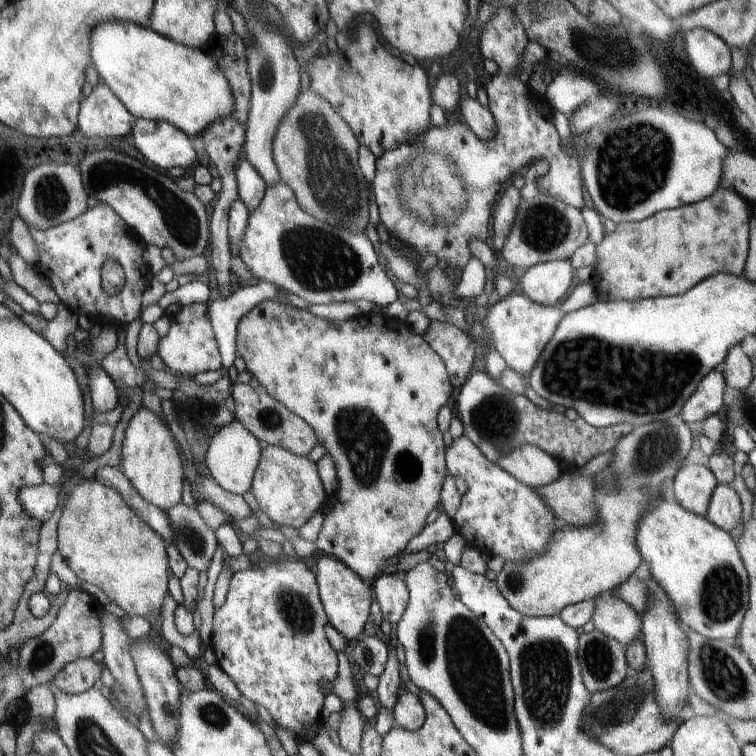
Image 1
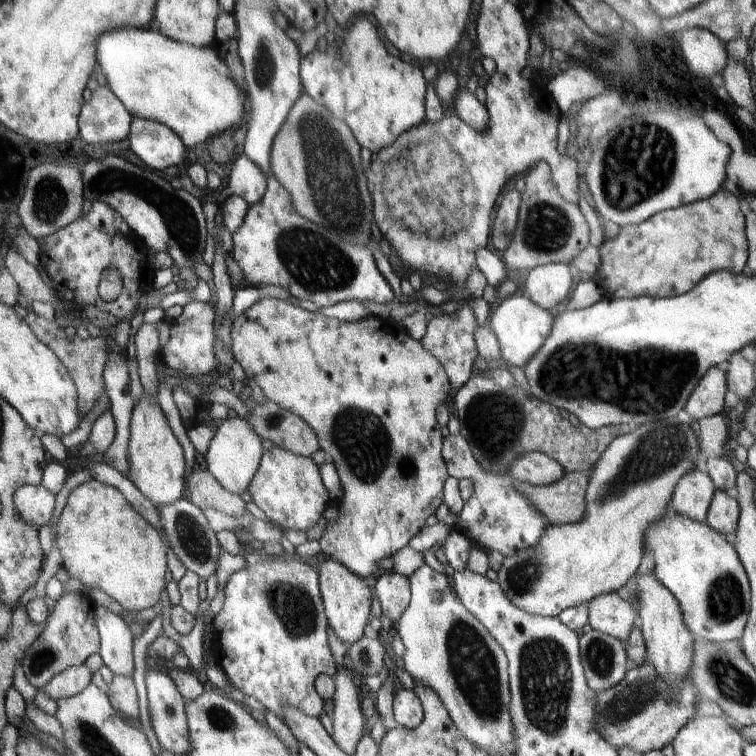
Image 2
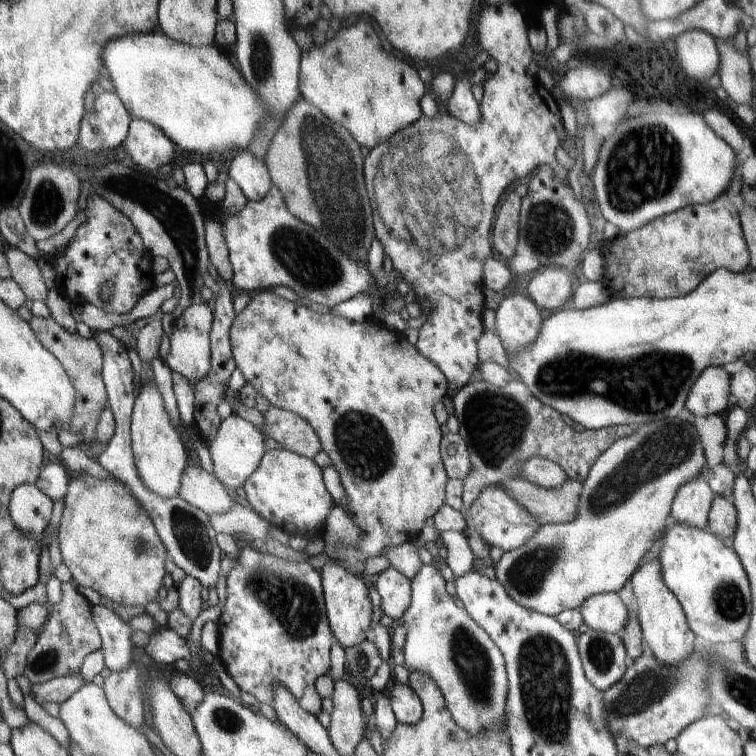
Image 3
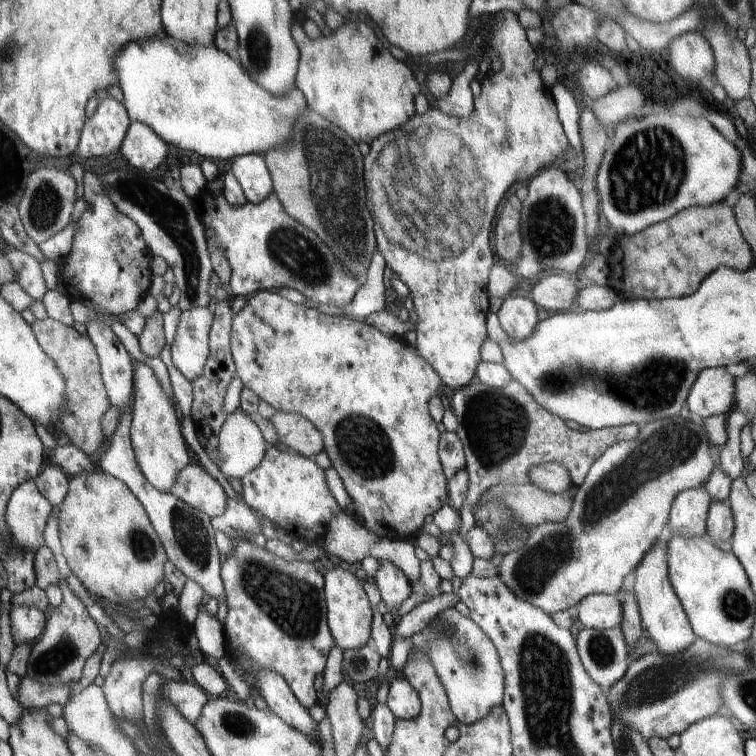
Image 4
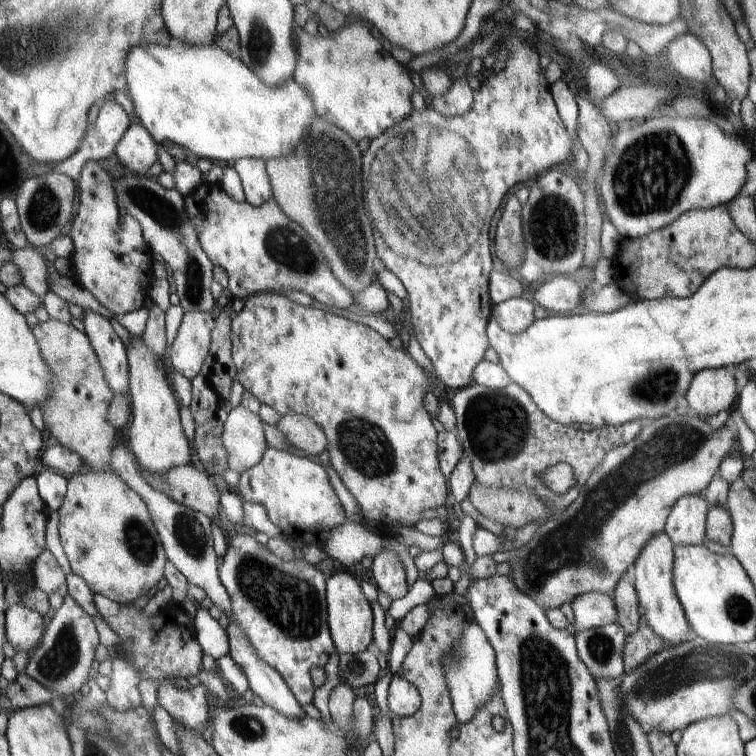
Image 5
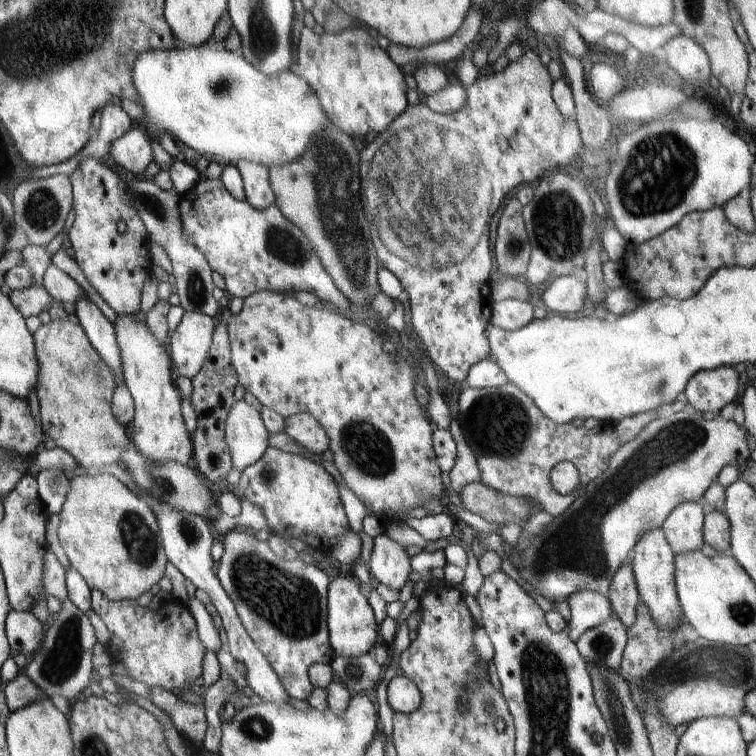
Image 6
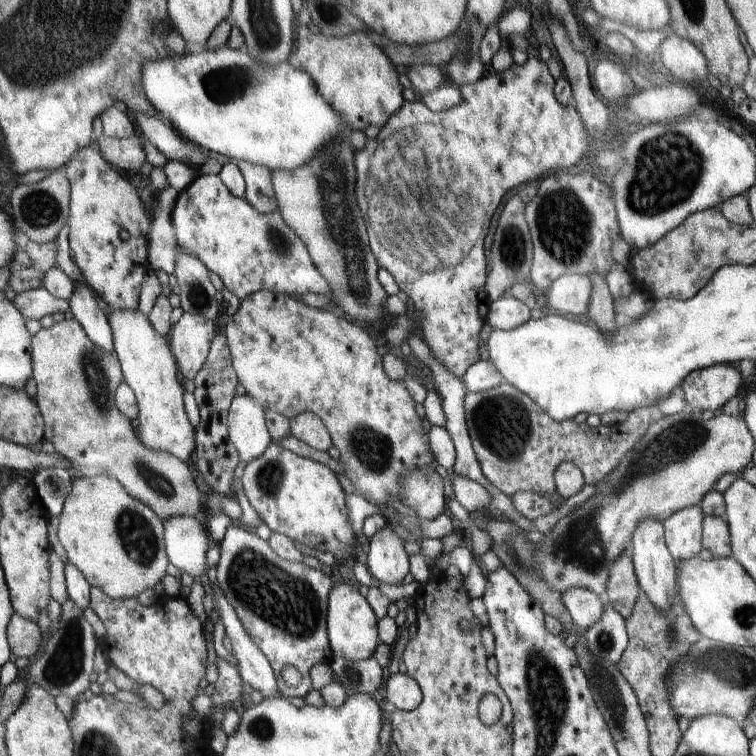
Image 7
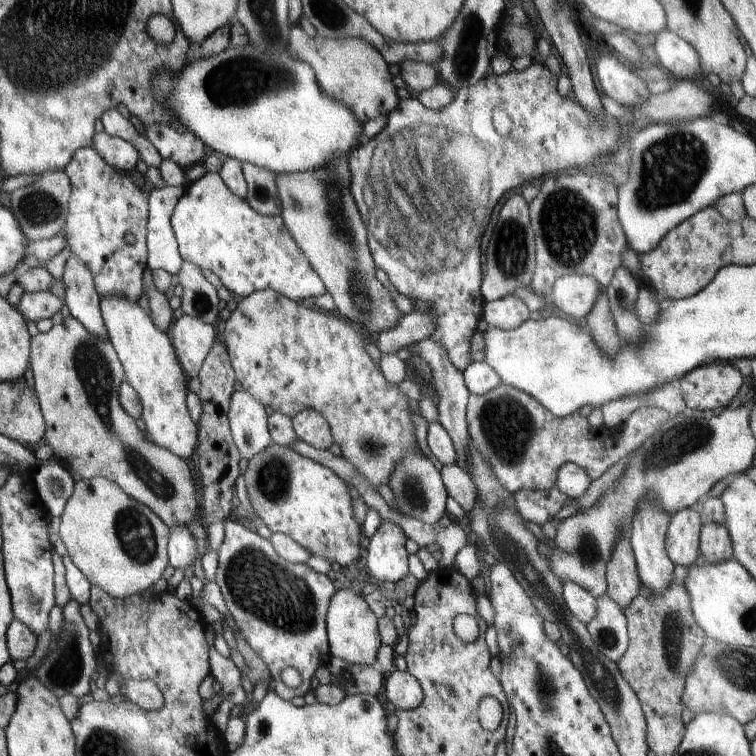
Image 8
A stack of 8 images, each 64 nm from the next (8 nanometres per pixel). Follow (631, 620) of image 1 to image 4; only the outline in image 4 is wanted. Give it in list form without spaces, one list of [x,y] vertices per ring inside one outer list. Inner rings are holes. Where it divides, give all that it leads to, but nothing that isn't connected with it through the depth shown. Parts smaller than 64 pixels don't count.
[[[606,593],[590,594],[582,598],[574,610],[577,612],[577,620],[590,630],[620,628],[624,616],[619,596]]]

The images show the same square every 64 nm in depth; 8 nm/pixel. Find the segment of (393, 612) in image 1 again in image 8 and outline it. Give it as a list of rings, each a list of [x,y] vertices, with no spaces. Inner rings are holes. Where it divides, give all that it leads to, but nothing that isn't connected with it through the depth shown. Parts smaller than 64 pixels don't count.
[[[382,521],[374,536],[368,538],[366,566],[369,575],[379,585],[398,583],[409,574],[409,553],[405,548],[407,537],[392,522]]]

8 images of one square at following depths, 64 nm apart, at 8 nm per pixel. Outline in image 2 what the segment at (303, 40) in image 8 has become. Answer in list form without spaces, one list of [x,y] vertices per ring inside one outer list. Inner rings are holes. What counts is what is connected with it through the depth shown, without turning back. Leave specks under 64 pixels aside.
[[[357,20],[350,30],[344,29],[343,33],[344,38],[328,44],[326,52],[316,50],[301,58],[300,79],[303,91],[323,104],[333,116],[341,119],[350,128],[360,147],[376,154],[391,146],[405,131],[421,126],[427,120],[425,97],[429,85],[420,68],[388,54],[376,28],[368,20]]]

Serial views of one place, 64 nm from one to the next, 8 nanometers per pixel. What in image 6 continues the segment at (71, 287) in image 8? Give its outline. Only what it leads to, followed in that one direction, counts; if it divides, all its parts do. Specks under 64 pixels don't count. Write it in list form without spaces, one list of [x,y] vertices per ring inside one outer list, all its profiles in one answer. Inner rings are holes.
[[[85,297],[74,306],[74,314],[80,321],[79,326],[84,330],[90,345],[98,352],[101,360],[111,369],[116,386],[125,385],[115,326],[106,319],[90,298]]]

